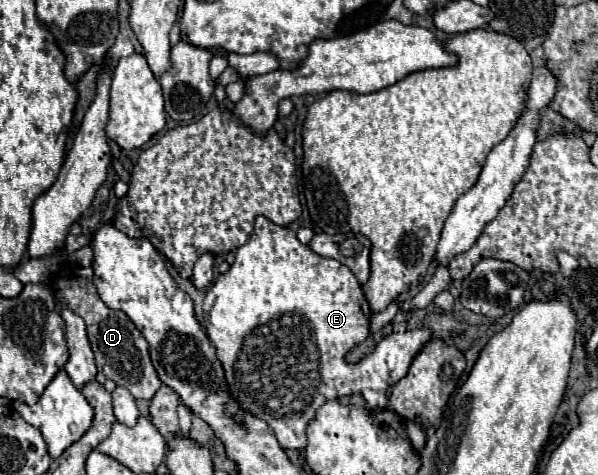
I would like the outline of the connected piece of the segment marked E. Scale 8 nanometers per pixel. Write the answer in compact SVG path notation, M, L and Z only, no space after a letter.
M258 216L256 222L254 222L254 232L250 234L250 240L240 246L236 250L236 260L234 264L230 266L228 272L220 274L216 278L216 282L208 288L206 296L204 296L204 322L206 322L206 334L210 338L210 342L216 346L216 354L224 366L224 372L226 372L226 380L228 380L228 386L230 386L230 392L232 396L248 410L252 412L254 416L266 420L274 432L276 432L276 438L280 442L280 446L284 450L288 448L296 448L296 450L302 450L306 448L306 424L314 418L314 412L316 408L320 408L326 400L334 400L334 398L340 398L340 396L348 396L348 394L356 394L360 392L364 398L366 398L366 404L368 408L386 408L388 406L388 390L390 386L397 383L408 372L408 366L412 362L412 358L418 354L418 350L424 346L424 342L430 340L430 332L420 328L420 330L410 330L410 332L393 332L387 337L387 344L385 344L385 350L379 350L379 352L372 352L368 354L366 358L362 358L360 362L356 364L350 364L346 362L346 354L352 350L352 346L364 342L368 338L368 320L370 320L370 306L364 298L364 292L362 292L362 286L358 284L356 276L344 266L340 264L338 260L330 260L330 258L322 258L318 254L314 254L306 244L300 244L300 240L296 238L296 232L286 228L286 226L278 226L274 222L270 222L268 218L264 216Z

